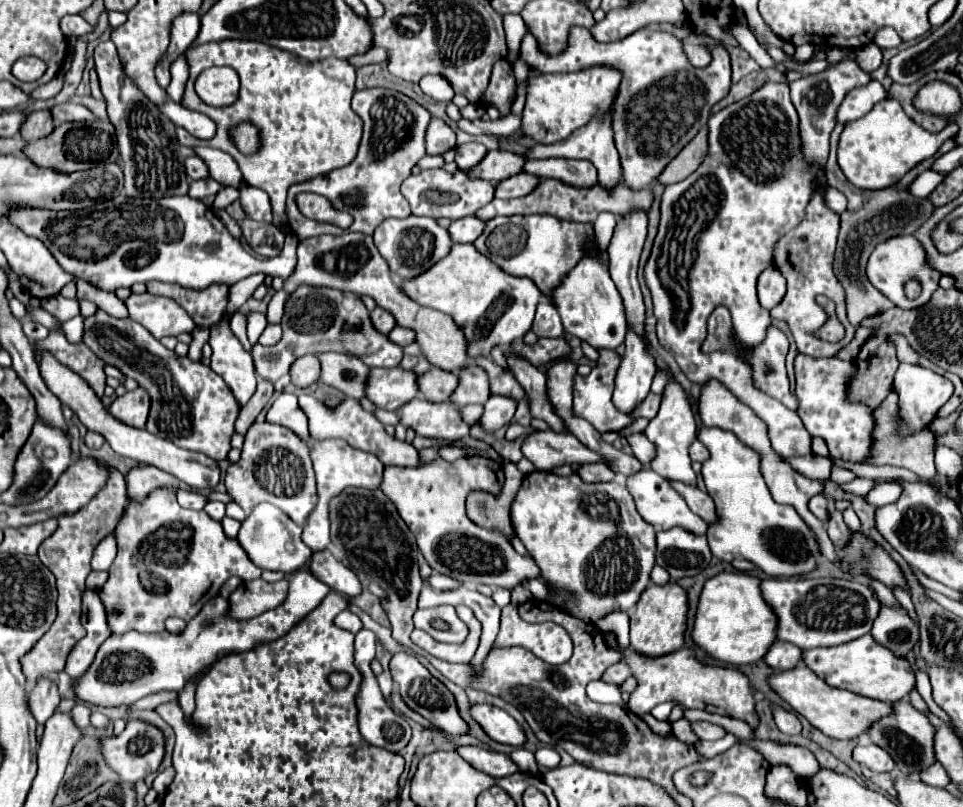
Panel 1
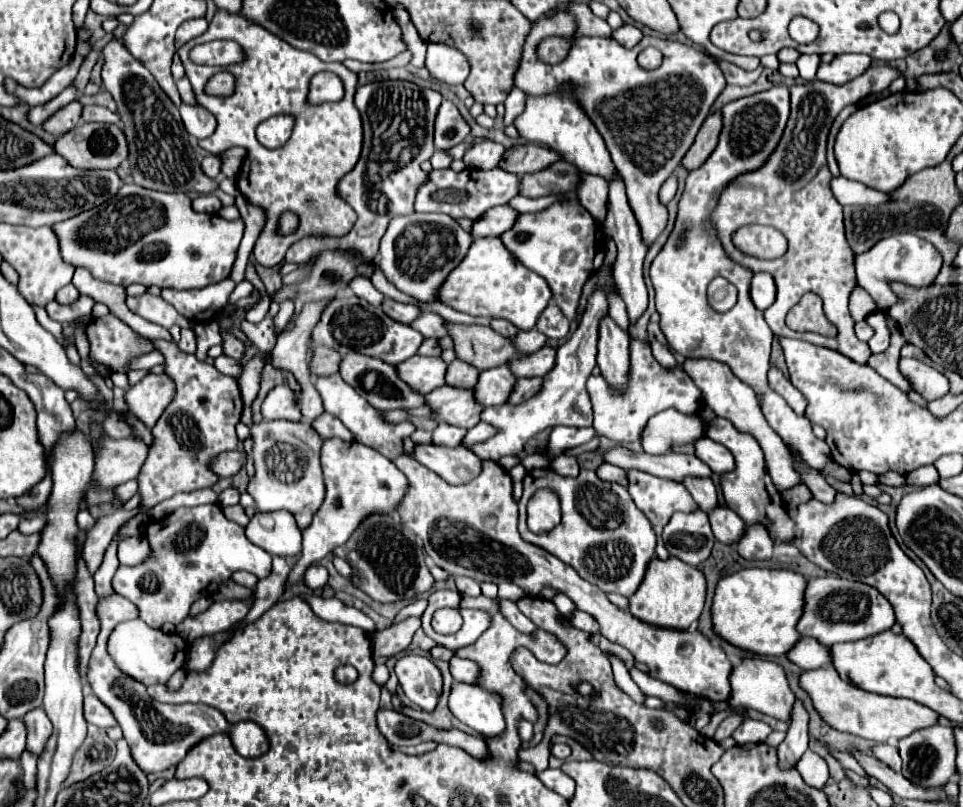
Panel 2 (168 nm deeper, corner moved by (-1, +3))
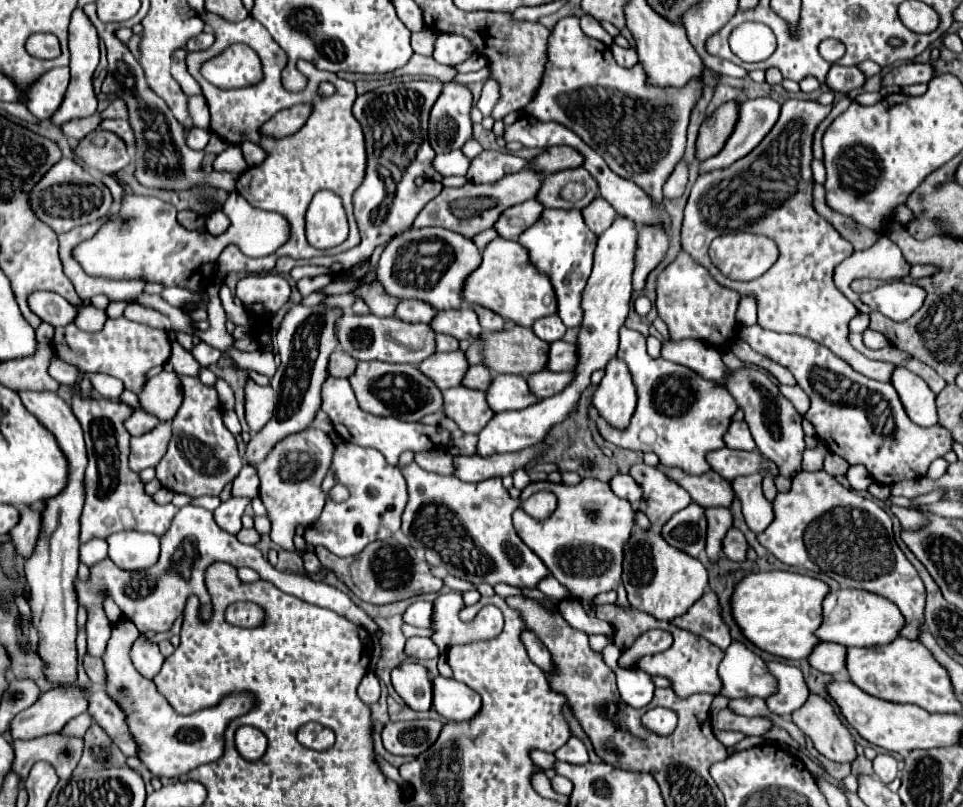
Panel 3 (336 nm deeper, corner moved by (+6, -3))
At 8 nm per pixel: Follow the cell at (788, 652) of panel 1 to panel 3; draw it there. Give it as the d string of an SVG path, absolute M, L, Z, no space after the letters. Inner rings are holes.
M819 643L809 655L809 663L821 673L841 673L845 671L845 657L847 657L847 649L843 645Z

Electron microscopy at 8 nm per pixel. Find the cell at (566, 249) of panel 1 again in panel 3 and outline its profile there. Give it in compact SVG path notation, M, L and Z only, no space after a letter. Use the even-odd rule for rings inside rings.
M545 209L541 219L523 231L519 243L529 251L531 261L539 271L545 271L551 277L551 283L557 293L559 311L557 315L567 327L581 327L583 309L581 309L581 293L587 285L593 266L593 251L597 245L597 235L585 227L579 209Z

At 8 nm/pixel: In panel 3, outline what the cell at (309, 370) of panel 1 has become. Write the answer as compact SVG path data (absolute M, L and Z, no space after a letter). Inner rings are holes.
M335 351L331 355L329 373L333 377L349 377L351 373L355 373L355 367L357 367L357 359L351 359L351 355L347 355L345 351Z

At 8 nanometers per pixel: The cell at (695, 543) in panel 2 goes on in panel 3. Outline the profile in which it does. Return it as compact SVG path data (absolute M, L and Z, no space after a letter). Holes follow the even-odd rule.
M689 503L683 511L675 513L661 531L667 543L697 557L705 549L705 507L699 503Z

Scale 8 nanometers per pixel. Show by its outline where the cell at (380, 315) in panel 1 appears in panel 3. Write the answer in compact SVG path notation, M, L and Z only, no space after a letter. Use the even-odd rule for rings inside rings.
M405 299L397 307L397 317L409 323L419 323L419 321L431 323L435 315L437 315L437 309L421 299Z

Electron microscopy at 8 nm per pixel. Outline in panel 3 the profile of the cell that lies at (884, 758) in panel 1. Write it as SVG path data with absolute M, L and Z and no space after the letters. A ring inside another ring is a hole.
M877 755L873 759L873 769L875 769L875 775L883 781L883 783L891 783L897 775L897 759L891 757L891 755Z

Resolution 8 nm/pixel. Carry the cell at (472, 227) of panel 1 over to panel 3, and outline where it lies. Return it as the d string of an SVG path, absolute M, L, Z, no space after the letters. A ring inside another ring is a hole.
M537 199L525 201L521 205L509 207L501 217L499 223L495 223L495 231L503 237L503 239L517 239L527 227L531 227L541 211L543 211L543 203L539 203Z

